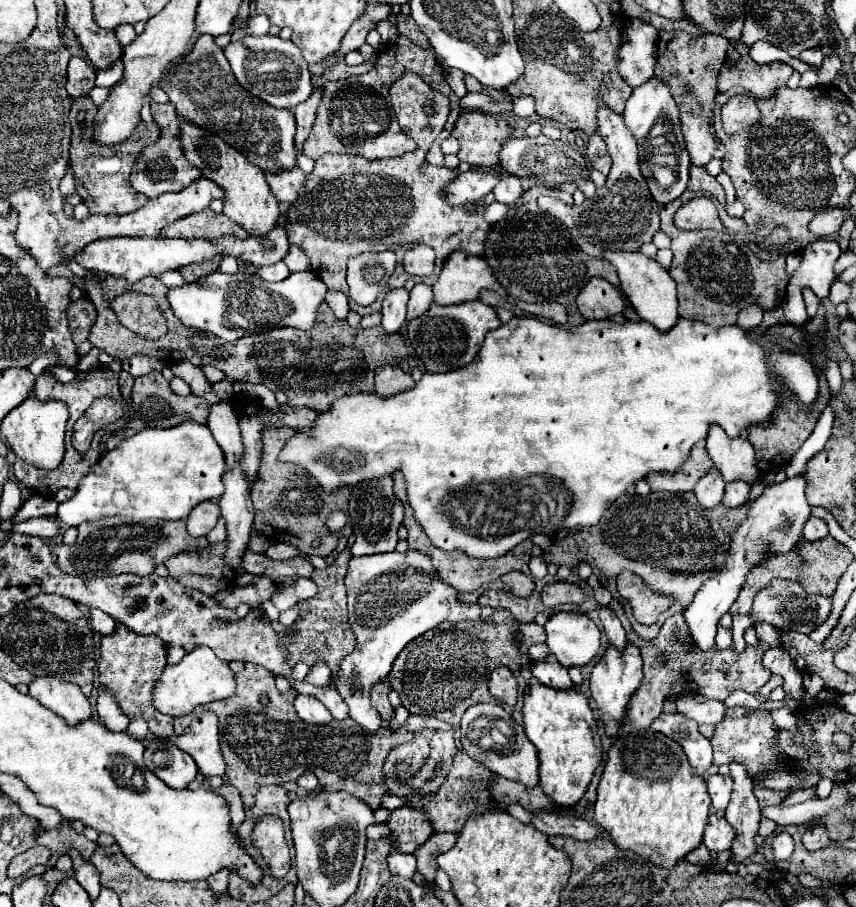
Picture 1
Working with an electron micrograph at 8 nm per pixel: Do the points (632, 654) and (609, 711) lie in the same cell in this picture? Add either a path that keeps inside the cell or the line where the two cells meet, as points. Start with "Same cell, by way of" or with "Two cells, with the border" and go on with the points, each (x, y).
Same cell, by way of (611, 709)

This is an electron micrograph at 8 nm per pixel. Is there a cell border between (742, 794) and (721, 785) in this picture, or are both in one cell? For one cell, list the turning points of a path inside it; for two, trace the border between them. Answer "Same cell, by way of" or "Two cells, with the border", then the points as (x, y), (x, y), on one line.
Two cells, with the border (725, 811), (728, 807), (728, 804), (730, 803), (731, 793), (733, 790), (733, 780), (732, 777), (729, 775)

